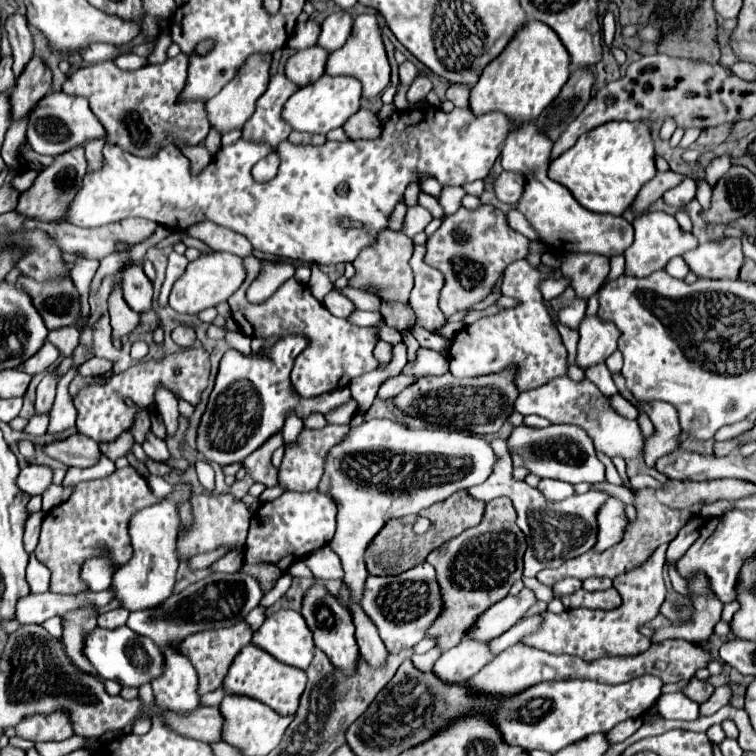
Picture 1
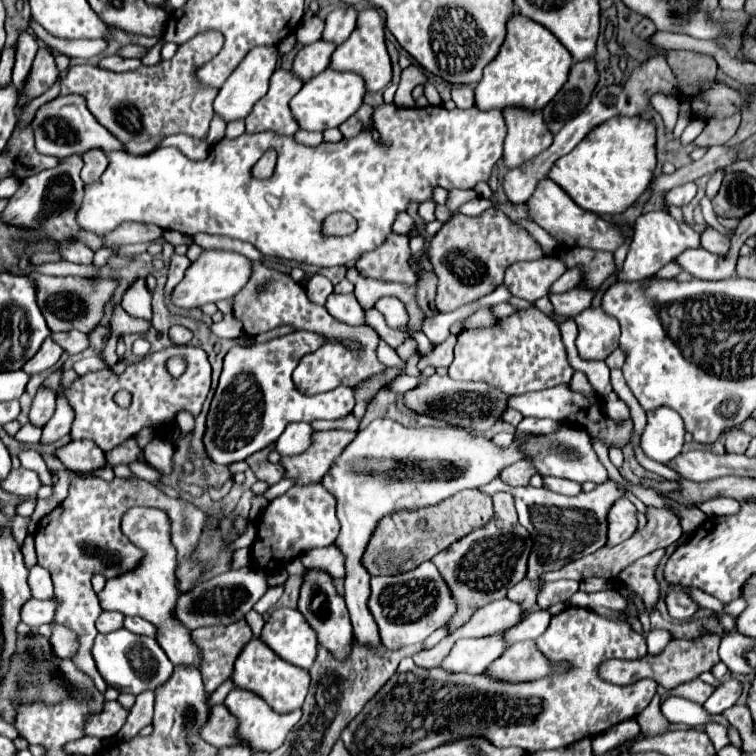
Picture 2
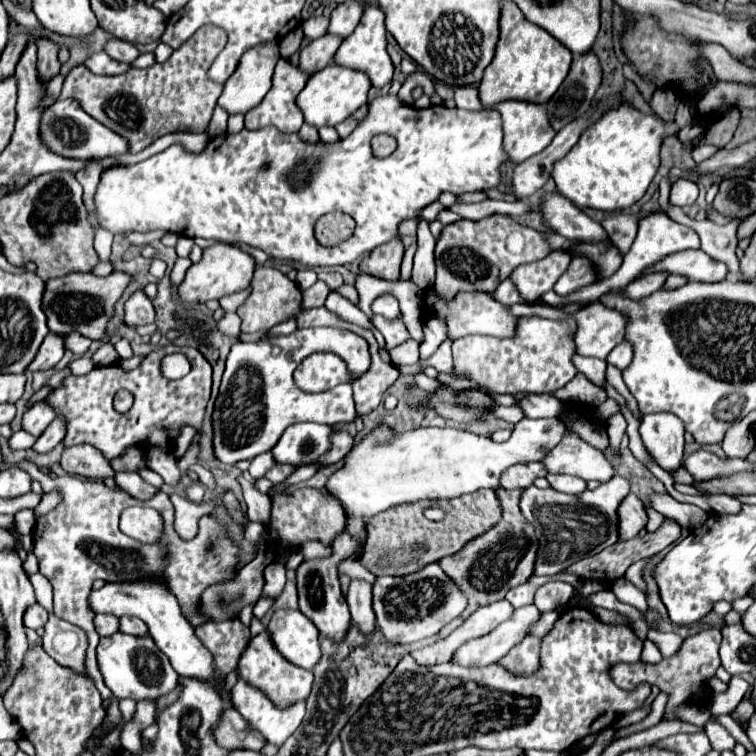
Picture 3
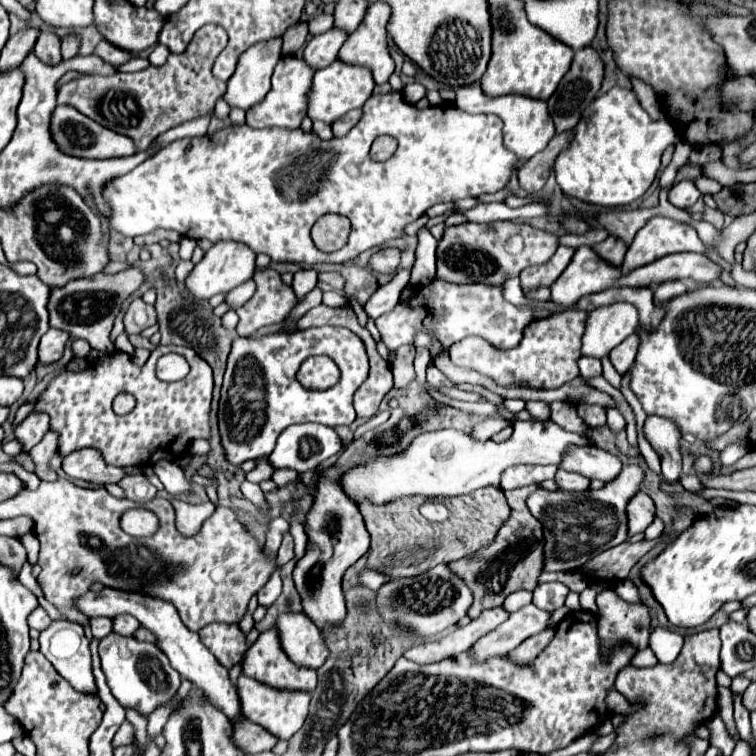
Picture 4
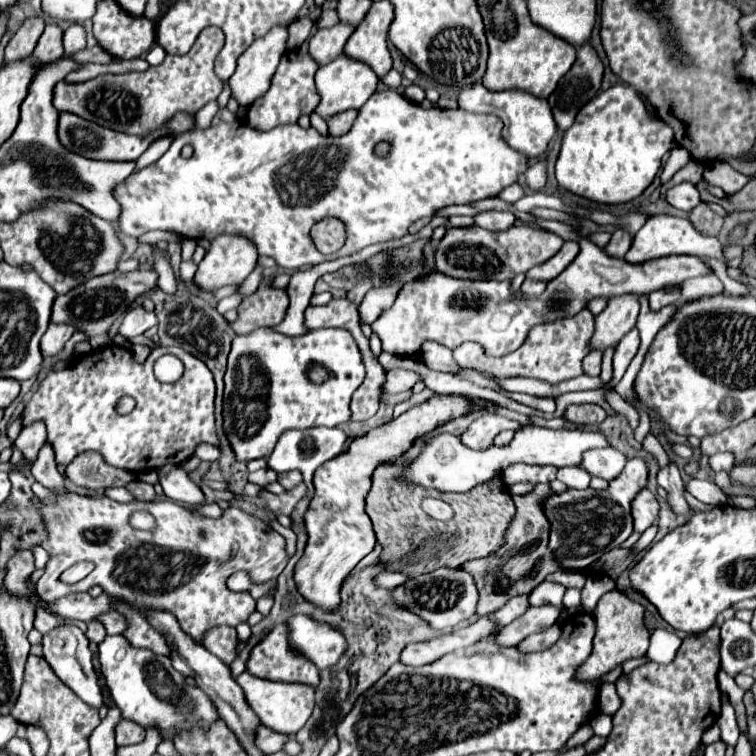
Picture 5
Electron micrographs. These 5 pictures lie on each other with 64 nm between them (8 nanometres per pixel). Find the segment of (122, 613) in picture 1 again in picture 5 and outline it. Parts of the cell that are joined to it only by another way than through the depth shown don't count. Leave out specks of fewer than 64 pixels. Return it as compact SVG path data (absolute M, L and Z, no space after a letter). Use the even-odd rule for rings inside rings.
M96 620L88 622L88 630L86 630L86 638L88 638L90 642L94 642L94 644L100 644L100 642L104 640L104 636L106 636L106 632L104 632L104 626L96 624Z

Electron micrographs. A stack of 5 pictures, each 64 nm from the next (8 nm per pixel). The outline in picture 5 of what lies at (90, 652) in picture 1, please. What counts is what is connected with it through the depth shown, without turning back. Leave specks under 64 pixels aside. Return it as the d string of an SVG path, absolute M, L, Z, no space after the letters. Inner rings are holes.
M106 636L98 644L98 650L102 674L106 676L106 684L122 712L122 718L142 728L156 728L162 740L174 740L178 734L194 726L208 730L210 724L220 720L216 706L204 690L198 686L188 686L184 676L174 670L170 658L146 652L142 648L136 650L128 644L128 640L124 640L124 636Z

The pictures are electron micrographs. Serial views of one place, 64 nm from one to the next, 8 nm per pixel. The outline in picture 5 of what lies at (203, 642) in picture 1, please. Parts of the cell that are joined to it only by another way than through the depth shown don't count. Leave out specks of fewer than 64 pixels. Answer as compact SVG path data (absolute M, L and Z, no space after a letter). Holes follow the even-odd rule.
M216 628L204 636L204 648L216 654L224 664L232 664L236 658L236 630L234 628Z

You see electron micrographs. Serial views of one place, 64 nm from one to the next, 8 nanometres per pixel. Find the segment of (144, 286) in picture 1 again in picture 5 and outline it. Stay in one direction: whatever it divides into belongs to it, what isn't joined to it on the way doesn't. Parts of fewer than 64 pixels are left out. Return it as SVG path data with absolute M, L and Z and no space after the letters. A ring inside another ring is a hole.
M136 306L124 316L124 320L122 320L120 328L118 328L118 334L130 340L130 338L134 338L138 334L144 334L148 328L152 328L156 324L158 324L158 320L156 320L154 312L146 312L142 306Z

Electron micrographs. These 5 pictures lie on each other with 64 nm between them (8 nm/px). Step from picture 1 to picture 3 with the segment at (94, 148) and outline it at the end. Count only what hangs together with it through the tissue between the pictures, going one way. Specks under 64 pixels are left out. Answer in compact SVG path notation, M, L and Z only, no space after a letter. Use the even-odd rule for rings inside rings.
M91 159L89 162L90 164L86 168L83 168L76 174L76 178L84 190L82 200L85 207L88 211L94 211L95 205L93 197L100 181L102 169L97 159Z

